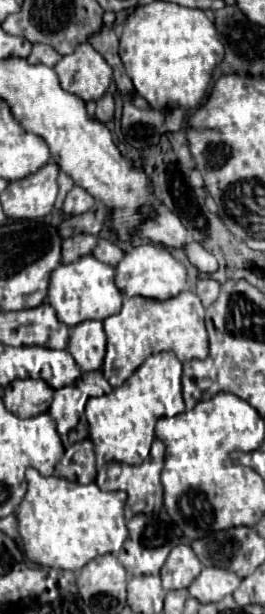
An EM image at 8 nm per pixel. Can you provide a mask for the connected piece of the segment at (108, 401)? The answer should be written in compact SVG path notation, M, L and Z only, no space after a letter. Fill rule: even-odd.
M173 352L153 354L127 382L113 388L111 394L87 400L85 417L89 422L89 438L95 444L97 464L141 464L149 456L151 442L155 440L155 422L164 416L173 417L183 410L181 362Z

